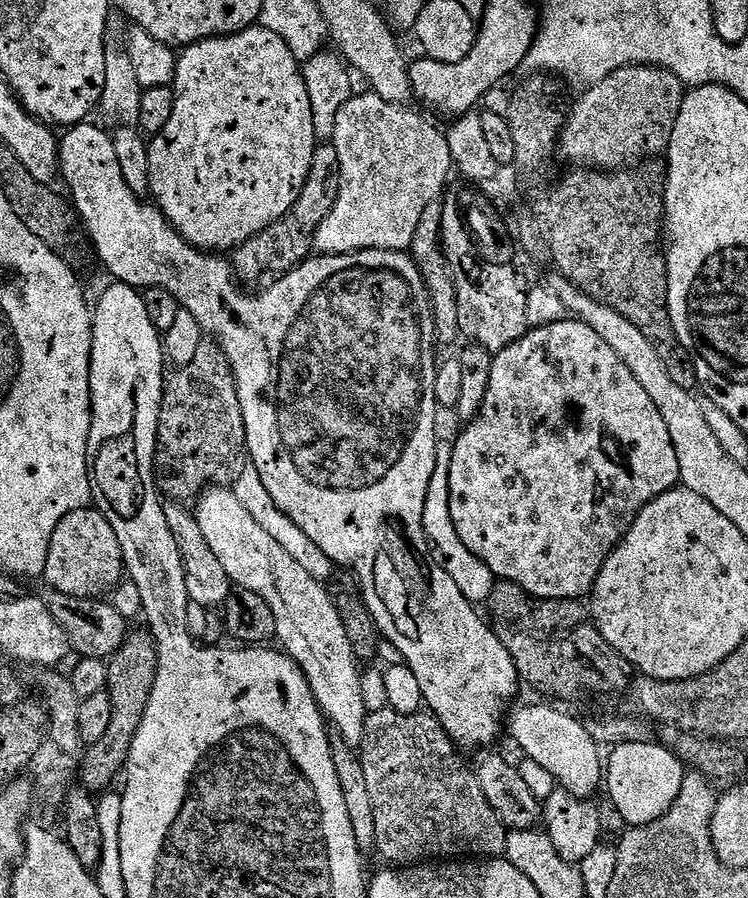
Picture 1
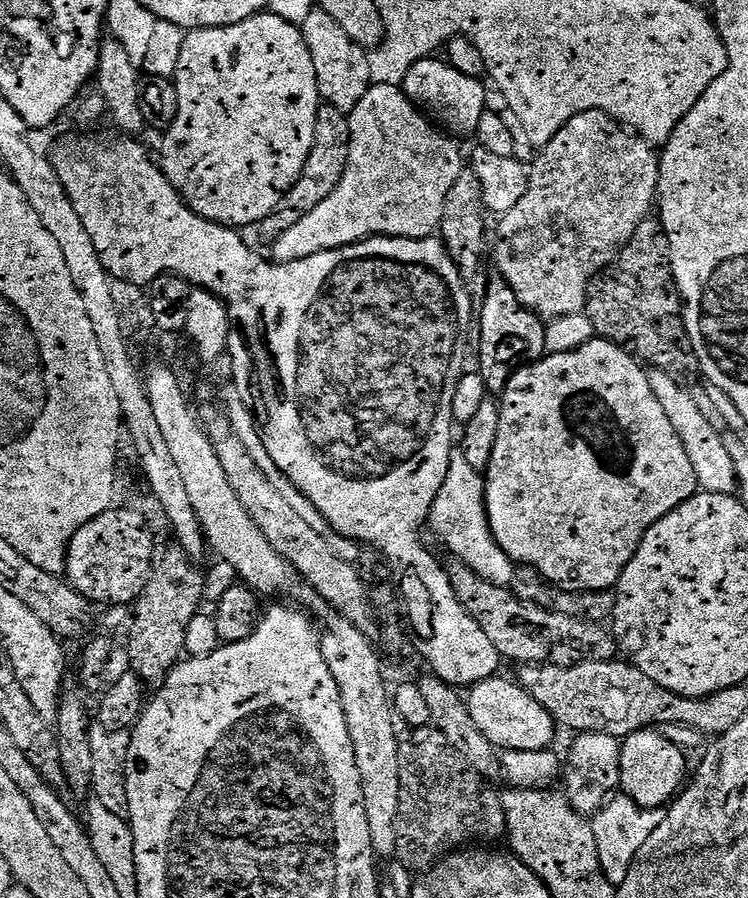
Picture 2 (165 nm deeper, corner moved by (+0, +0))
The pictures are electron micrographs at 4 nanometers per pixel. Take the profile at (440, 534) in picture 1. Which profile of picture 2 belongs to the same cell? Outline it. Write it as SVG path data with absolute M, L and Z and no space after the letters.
M463 450L452 453L450 466L446 470L446 482L442 482L438 498L434 498L432 513L428 515L428 524L436 531L437 538L456 555L453 557L457 561L470 566L488 582L494 582L503 588L511 585L518 565L506 555L490 530L484 501L484 476L476 472L474 466L470 466Z

